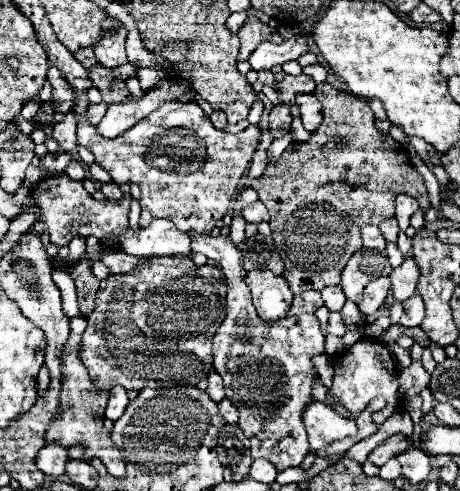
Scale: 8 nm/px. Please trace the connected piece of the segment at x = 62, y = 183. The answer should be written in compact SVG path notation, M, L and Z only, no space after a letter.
M55 172L43 176L33 188L31 196L37 202L39 208L39 220L33 224L33 232L49 234L51 242L57 246L67 246L75 234L83 236L97 236L97 238L111 238L111 236L123 236L127 232L127 216L129 216L129 204L131 196L125 194L123 200L117 204L105 204L95 200L83 186L81 180L71 180L65 172Z

